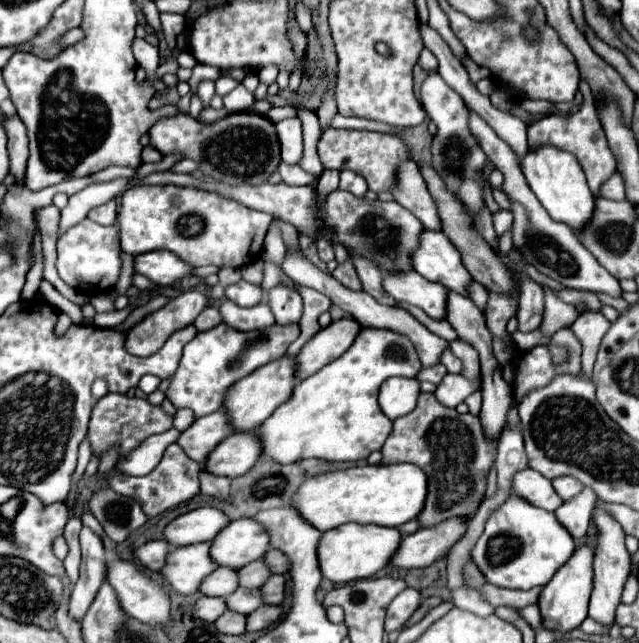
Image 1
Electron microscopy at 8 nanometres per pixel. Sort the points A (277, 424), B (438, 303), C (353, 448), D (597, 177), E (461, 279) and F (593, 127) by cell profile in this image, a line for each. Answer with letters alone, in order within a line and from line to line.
A C
B
D F
E

